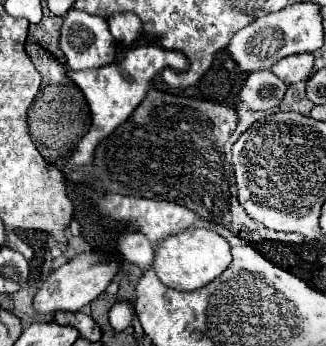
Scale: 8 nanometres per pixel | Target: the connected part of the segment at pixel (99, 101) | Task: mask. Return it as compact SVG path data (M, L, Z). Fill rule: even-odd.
M137 46L137 48L131 48L121 62L113 62L113 64L97 68L97 70L67 72L69 78L75 80L75 84L85 92L85 98L87 98L89 108L91 108L91 128L83 136L79 146L75 148L77 152L73 152L73 158L69 160L71 166L89 164L97 144L131 116L133 108L137 108L137 104L145 98L145 94L151 86L151 78L163 66L167 66L167 60L185 60L185 56L179 52L163 50L159 46Z

